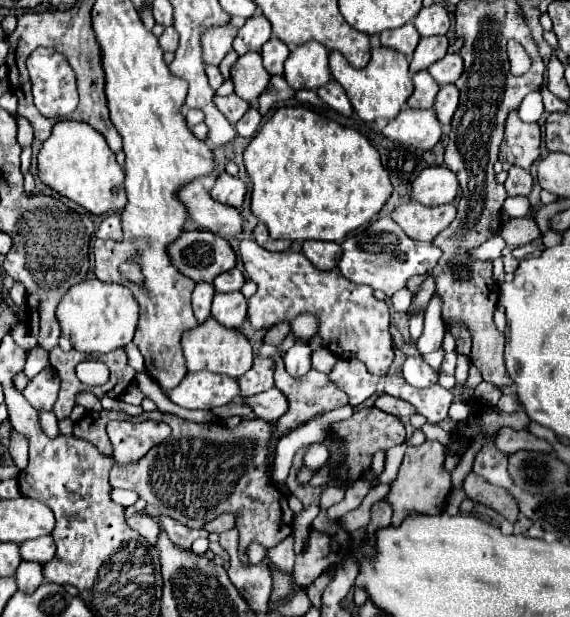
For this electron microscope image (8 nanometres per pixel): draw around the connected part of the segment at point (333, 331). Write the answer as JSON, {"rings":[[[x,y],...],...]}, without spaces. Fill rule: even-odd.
{"rings":[[[241,240],[239,254],[247,276],[257,284],[257,292],[249,300],[249,322],[253,328],[269,328],[279,322],[291,322],[303,312],[311,312],[319,318],[319,334],[325,348],[329,348],[337,358],[357,358],[371,374],[385,376],[393,362],[393,340],[389,334],[389,308],[385,302],[373,296],[373,288],[367,284],[353,284],[339,270],[317,270],[303,254],[297,252],[269,252],[261,248],[255,240]]]}

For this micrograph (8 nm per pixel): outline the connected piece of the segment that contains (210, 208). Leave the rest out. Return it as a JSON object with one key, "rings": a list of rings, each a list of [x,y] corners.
{"rings":[[[199,178],[189,182],[189,186],[181,186],[177,190],[177,198],[185,206],[187,214],[197,224],[201,224],[205,230],[209,230],[221,238],[241,234],[239,210],[213,200],[211,194],[203,188]]]}

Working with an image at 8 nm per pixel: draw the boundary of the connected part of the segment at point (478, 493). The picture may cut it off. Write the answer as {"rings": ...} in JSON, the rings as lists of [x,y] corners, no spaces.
{"rings":[[[473,472],[467,474],[467,478],[463,482],[463,490],[465,490],[467,498],[493,508],[495,512],[505,516],[509,522],[517,520],[517,514],[519,514],[517,500],[507,490],[489,484],[487,480],[483,480],[481,476],[477,476]]]}

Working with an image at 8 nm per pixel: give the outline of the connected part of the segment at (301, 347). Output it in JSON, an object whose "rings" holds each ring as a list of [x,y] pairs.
{"rings":[[[297,340],[289,350],[287,354],[283,356],[283,362],[285,362],[285,368],[291,376],[303,376],[311,370],[311,346],[303,340]]]}

